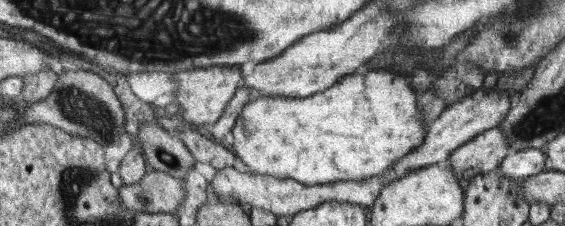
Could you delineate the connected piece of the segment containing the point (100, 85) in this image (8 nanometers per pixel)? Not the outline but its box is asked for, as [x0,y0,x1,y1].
[26,70,126,144]

